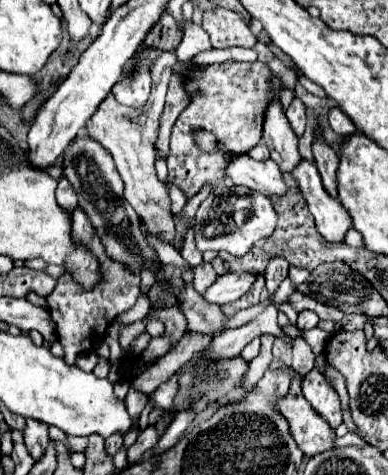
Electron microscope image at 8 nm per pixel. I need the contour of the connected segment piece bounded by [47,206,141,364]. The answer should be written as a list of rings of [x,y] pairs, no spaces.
[[[79,206],[73,210],[73,238],[87,244],[89,250],[99,258],[101,272],[103,272],[103,284],[95,286],[93,290],[83,290],[69,274],[63,274],[57,280],[55,290],[47,296],[47,306],[49,306],[53,322],[57,324],[57,340],[65,348],[67,364],[75,364],[75,358],[81,352],[93,350],[97,346],[97,342],[103,340],[109,324],[119,314],[123,314],[135,306],[139,292],[141,292],[139,272],[129,272],[129,268],[125,268],[125,264],[117,264],[117,260],[109,258],[109,254],[105,252],[105,248],[101,244],[101,238],[97,236],[97,230],[91,226],[89,218],[85,216],[85,210]]]

